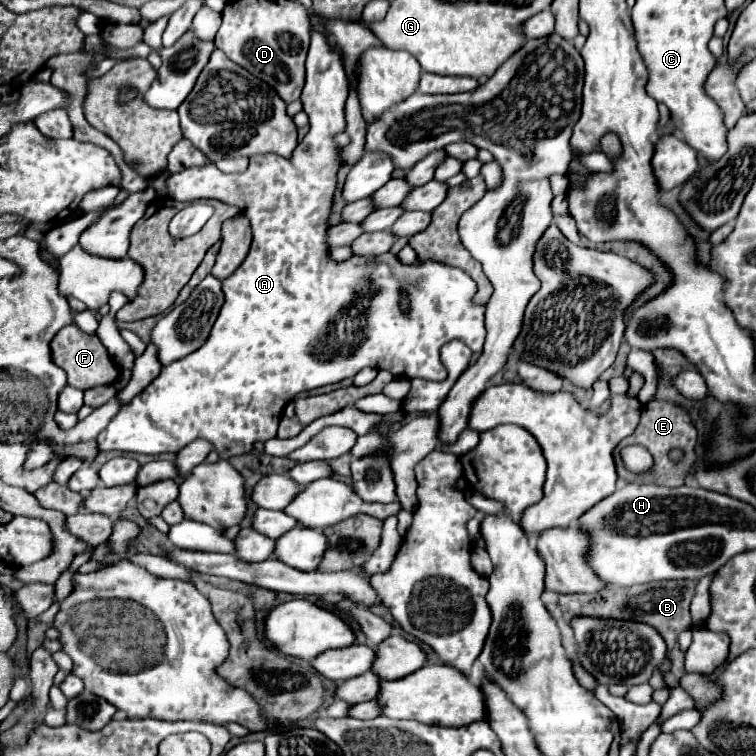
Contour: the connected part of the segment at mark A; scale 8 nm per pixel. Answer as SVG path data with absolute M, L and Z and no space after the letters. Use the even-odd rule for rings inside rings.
M312 31L312 43L310 43L308 59L306 59L306 85L304 85L304 91L302 91L304 111L310 117L310 131L300 141L300 145L294 149L294 155L290 159L284 159L284 157L274 155L274 153L254 155L254 157L250 157L248 169L244 173L238 173L238 175L222 173L216 165L204 165L204 167L184 169L184 171L180 171L176 175L170 175L166 179L166 195L172 197L174 201L186 203L186 201L196 201L196 199L218 199L222 203L230 203L230 205L238 207L250 219L254 239L252 239L252 247L250 247L250 253L244 259L244 263L228 279L224 279L224 283L222 283L226 301L222 305L222 311L220 311L220 315L218 315L206 343L198 351L186 355L184 359L178 359L178 361L166 365L162 369L162 373L144 389L142 397L136 395L130 403L126 403L120 409L120 413L110 421L110 425L96 437L98 451L128 451L128 453L160 455L160 453L178 453L182 447L186 447L194 439L210 439L222 459L228 459L228 457L234 457L234 455L244 455L244 453L250 453L254 449L256 441L268 441L268 439L276 437L284 405L288 401L292 401L302 391L310 391L310 389L316 389L316 387L324 387L324 385L338 383L338 381L348 379L348 377L354 377L364 367L386 369L392 375L400 375L400 377L406 375L408 379L420 377L420 379L430 379L430 381L444 381L446 379L446 367L440 361L440 349L442 349L444 343L448 343L452 339L458 339L458 341L464 341L472 351L476 351L476 353L482 351L484 337L486 337L486 329L484 329L486 305L474 305L472 297L478 291L478 287L476 287L476 281L470 275L466 275L462 269L452 267L452 265L444 265L444 263L438 263L438 261L422 261L422 263L416 263L416 265L404 265L404 263L400 263L398 255L394 255L394 253L386 253L386 255L378 255L378 257L350 257L346 261L334 261L330 257L330 251L327 247L328 217L330 217L330 209L332 209L334 189L336 189L336 183L338 183L336 175L338 175L338 169L342 165L342 159L338 159L340 157L338 149L340 147L336 145L334 135L338 135L338 133L342 133L346 129L346 119L344 119L346 99L348 99L348 81L346 81L346 73L344 73L344 67L342 67L342 57L330 49L324 35ZM400 291L404 291L406 297L408 297L408 303L410 303L408 311L400 309ZM338 321L342 323L344 333L338 335L338 339L334 339L332 337L334 335L332 325L338 323Z

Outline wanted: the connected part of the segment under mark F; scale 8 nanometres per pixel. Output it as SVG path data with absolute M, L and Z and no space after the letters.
M74 323L56 333L56 337L50 343L50 349L52 349L52 361L66 371L68 385L72 385L72 387L86 391L86 389L92 389L98 385L112 385L120 377L120 367L110 359L106 347L100 343L100 339L96 335L86 335Z

